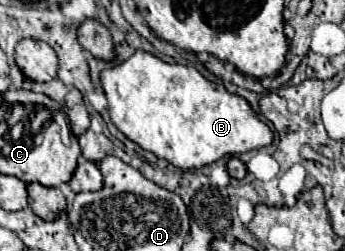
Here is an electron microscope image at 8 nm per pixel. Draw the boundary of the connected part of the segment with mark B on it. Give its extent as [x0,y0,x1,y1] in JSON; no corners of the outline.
[101,51,273,169]

